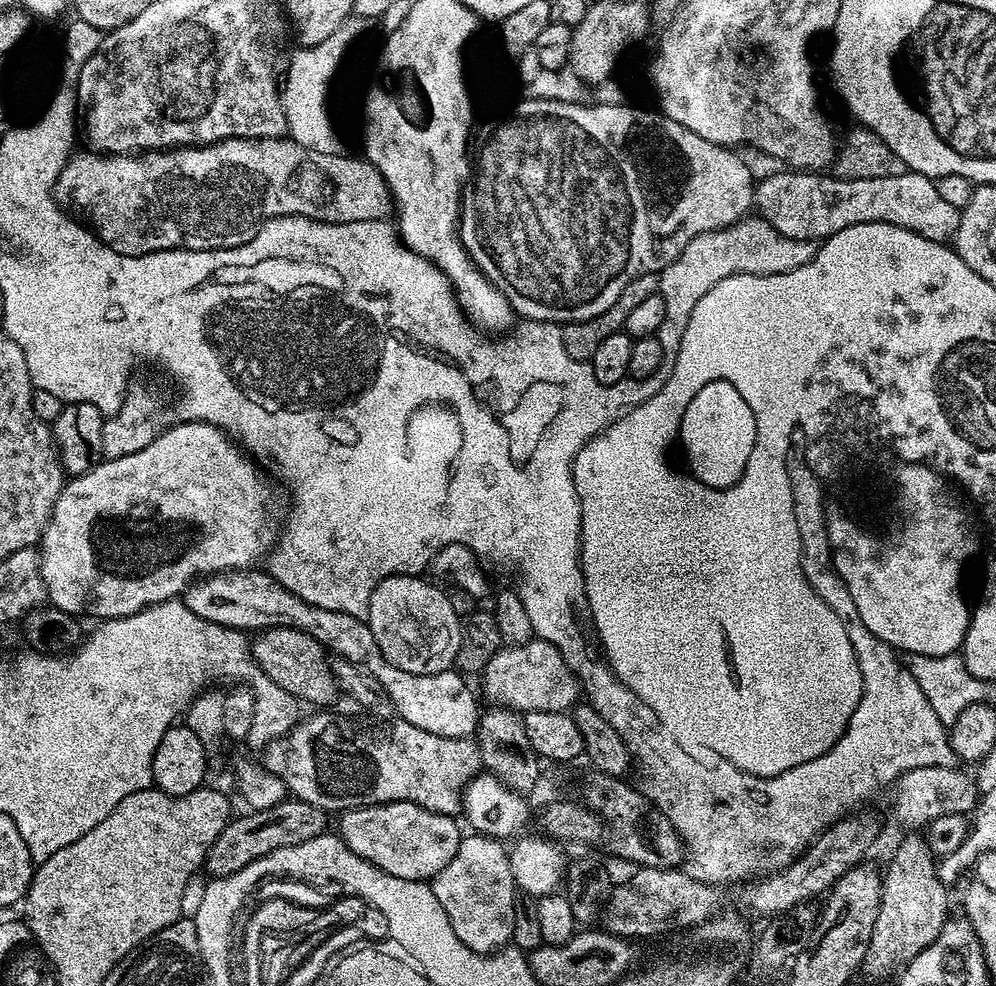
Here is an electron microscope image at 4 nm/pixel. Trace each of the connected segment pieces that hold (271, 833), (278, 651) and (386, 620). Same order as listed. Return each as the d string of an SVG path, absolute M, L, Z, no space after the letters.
M286 798L278 806L270 806L270 810L248 810L245 813L245 816L237 815L229 819L228 825L222 834L218 834L214 846L208 851L206 869L209 877L229 876L242 870L242 866L250 866L250 862L270 854L270 850L298 846L298 842L310 842L310 838L318 838L329 831L329 813L305 800Z
M270 628L257 636L260 637L251 641L250 651L257 666L264 671L266 678L270 678L270 682L282 686L282 690L286 690L305 705L332 706L328 704L335 702L338 689L330 656L313 636L293 628Z
M423 575L388 576L370 594L370 610L368 611L368 625L374 634L374 642L378 642L378 650L398 670L406 670L410 674L438 674L447 672L455 665L460 641L461 617L454 612L450 604L450 596L439 583L431 579L423 580Z

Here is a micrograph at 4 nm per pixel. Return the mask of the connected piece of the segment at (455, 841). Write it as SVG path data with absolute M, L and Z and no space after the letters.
M396 800L393 804L371 804L365 808L353 808L339 813L340 839L366 862L394 874L394 878L431 881L460 845L462 829L453 817L443 816L412 804L408 800Z

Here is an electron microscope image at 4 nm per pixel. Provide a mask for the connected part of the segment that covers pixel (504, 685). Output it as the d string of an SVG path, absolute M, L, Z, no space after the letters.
M539 638L530 639L525 644L501 647L484 667L482 679L489 705L513 708L521 714L538 710L568 712L582 696L580 681L569 670L560 651Z

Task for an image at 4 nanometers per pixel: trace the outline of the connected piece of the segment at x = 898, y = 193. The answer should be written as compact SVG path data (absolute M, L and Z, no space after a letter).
M781 170L779 172L775 172L772 176L763 177L763 179L761 179L757 184L760 185L756 188L757 209L755 208L755 211L758 213L760 219L765 220L765 222L770 226L774 226L774 230L778 230L778 234L782 234L791 240L823 242L827 240L828 237L833 236L835 232L841 232L850 226L858 226L859 224L893 224L899 228L905 228L911 232L916 232L922 238L930 238L934 242L942 244L951 241L953 237L955 237L956 231L958 230L958 222L960 221L961 209L948 205L946 201L938 195L935 179L930 176L923 176L922 173L913 172L911 170L906 170L894 178L862 178L861 180L838 180L831 174L821 174L816 170Z

